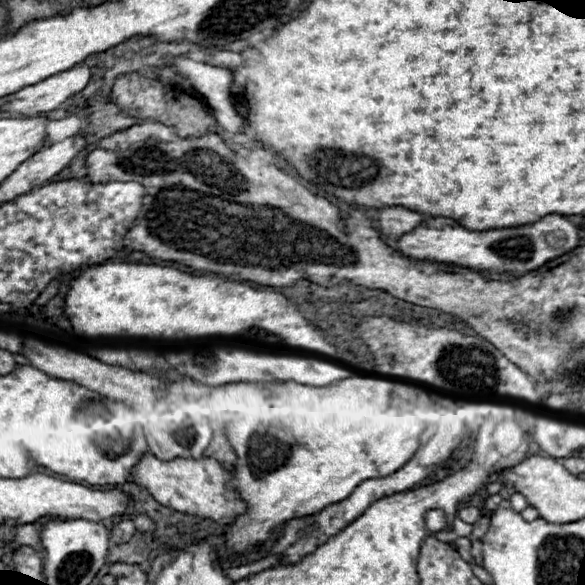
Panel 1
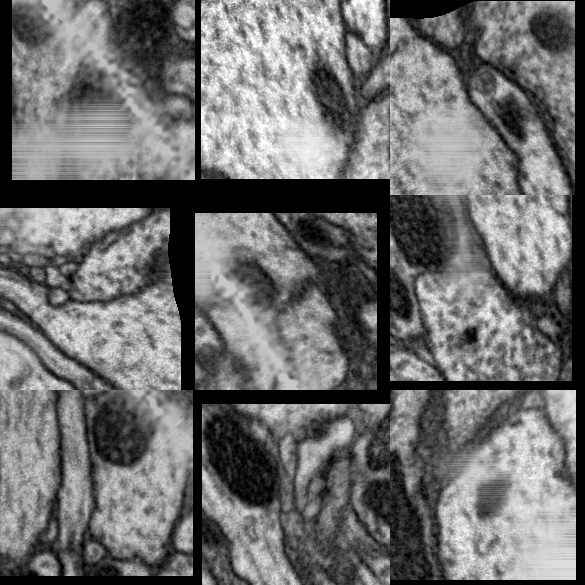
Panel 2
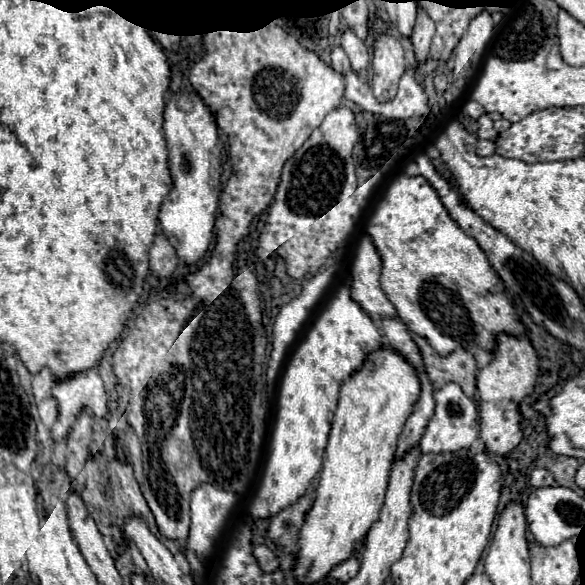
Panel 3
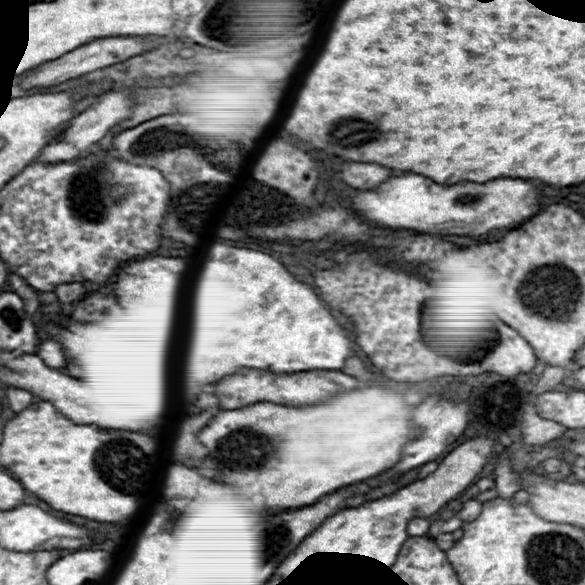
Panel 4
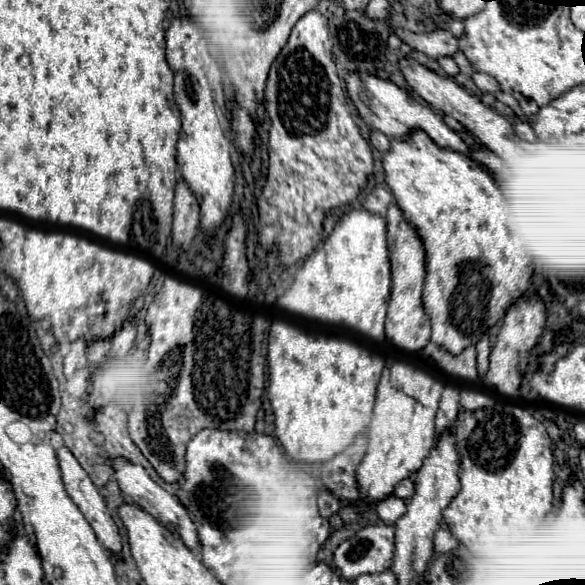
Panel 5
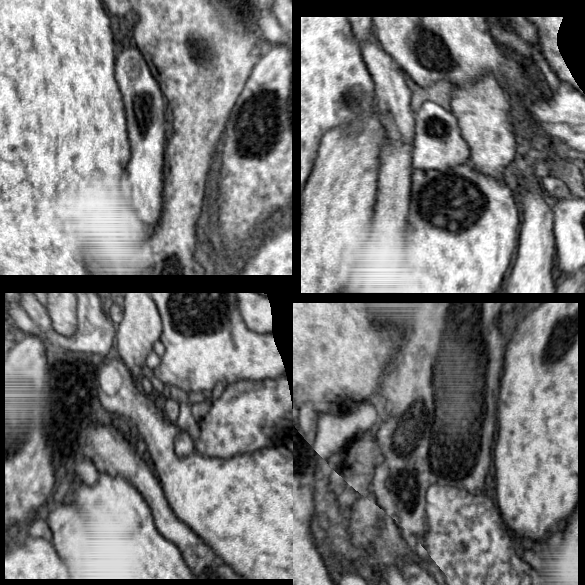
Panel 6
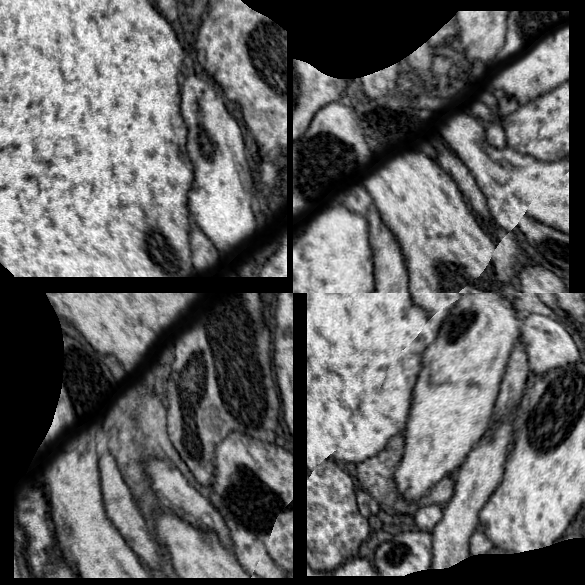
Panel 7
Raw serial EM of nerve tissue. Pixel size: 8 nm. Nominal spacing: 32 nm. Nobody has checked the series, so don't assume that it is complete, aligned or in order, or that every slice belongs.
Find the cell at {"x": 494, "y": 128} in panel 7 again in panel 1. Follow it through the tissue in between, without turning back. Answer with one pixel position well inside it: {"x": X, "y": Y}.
{"x": 433, "y": 520}

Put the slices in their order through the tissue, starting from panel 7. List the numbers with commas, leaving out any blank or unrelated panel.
7, 5, 4, 3, 2, 6, 1

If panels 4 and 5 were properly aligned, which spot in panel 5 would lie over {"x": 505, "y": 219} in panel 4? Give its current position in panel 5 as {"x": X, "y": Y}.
{"x": 202, "y": 44}

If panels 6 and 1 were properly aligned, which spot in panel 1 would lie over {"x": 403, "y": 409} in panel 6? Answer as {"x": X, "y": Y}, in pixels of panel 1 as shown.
{"x": 239, "y": 166}

